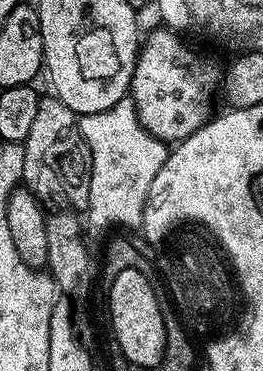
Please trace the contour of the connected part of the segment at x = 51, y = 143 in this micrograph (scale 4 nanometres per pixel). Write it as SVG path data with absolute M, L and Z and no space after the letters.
M43 95L39 99L39 110L35 116L33 127L29 131L27 140L22 142L23 147L23 175L22 180L26 188L30 189L36 197L60 197L67 205L79 211L86 210L89 199L89 183L91 182L91 152L87 146L87 139L79 127L79 117L61 103L54 95Z

